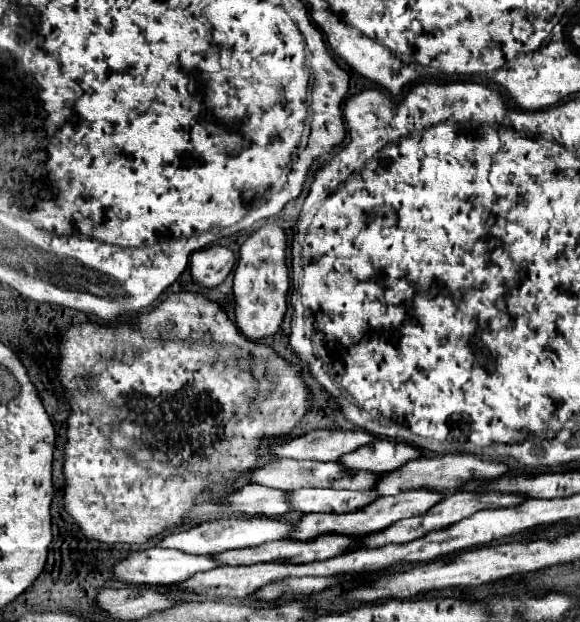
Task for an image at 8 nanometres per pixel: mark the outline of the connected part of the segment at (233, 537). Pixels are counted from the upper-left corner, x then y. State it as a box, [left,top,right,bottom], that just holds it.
[159,517,295,555]

